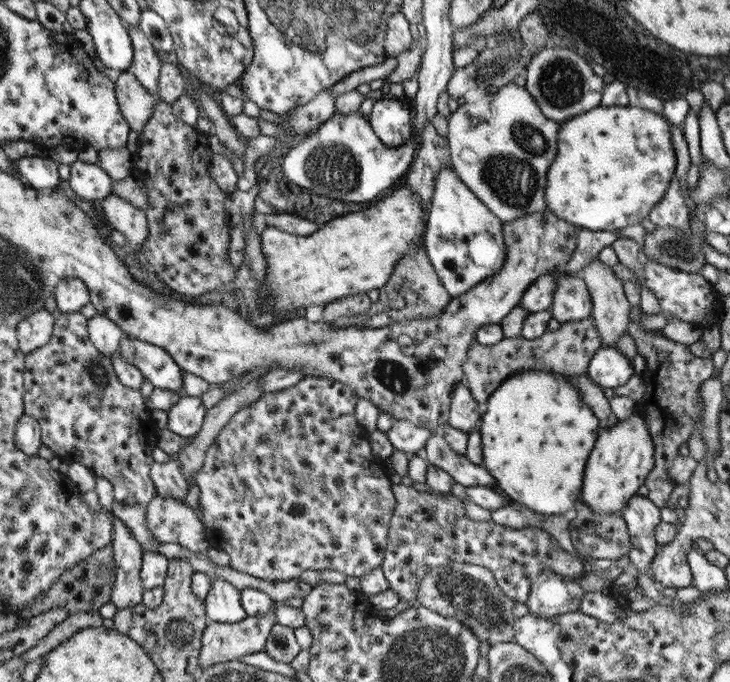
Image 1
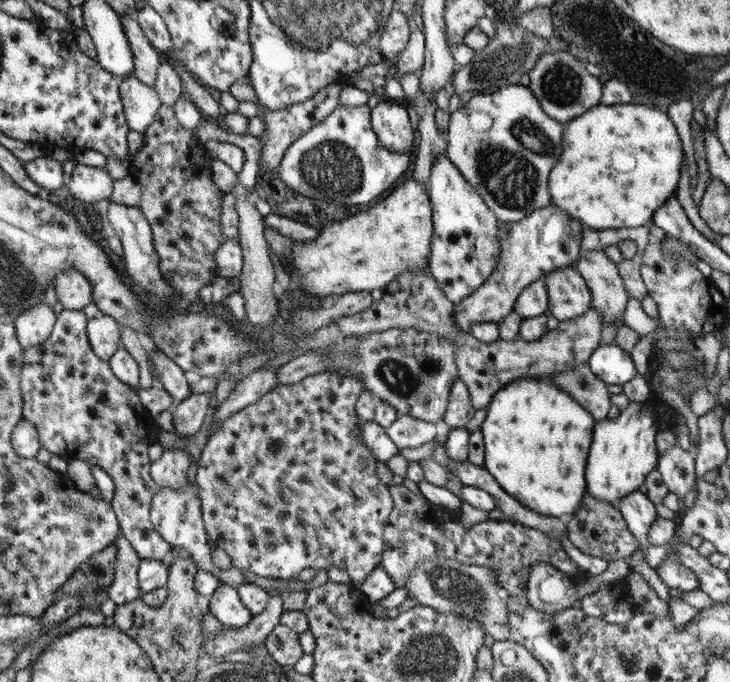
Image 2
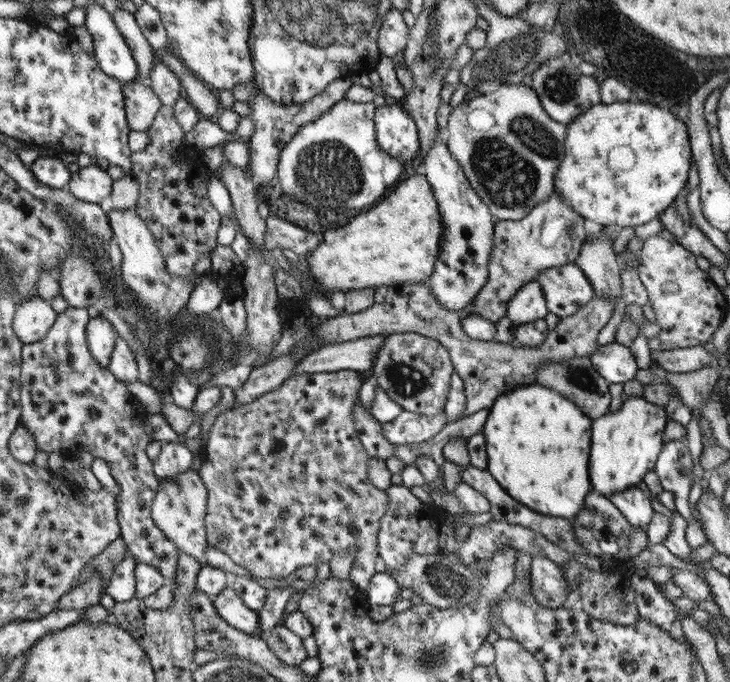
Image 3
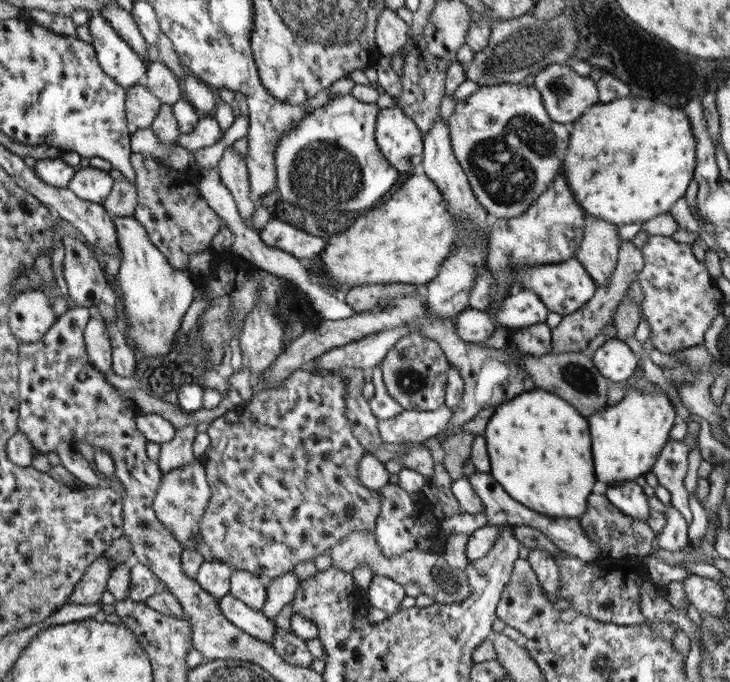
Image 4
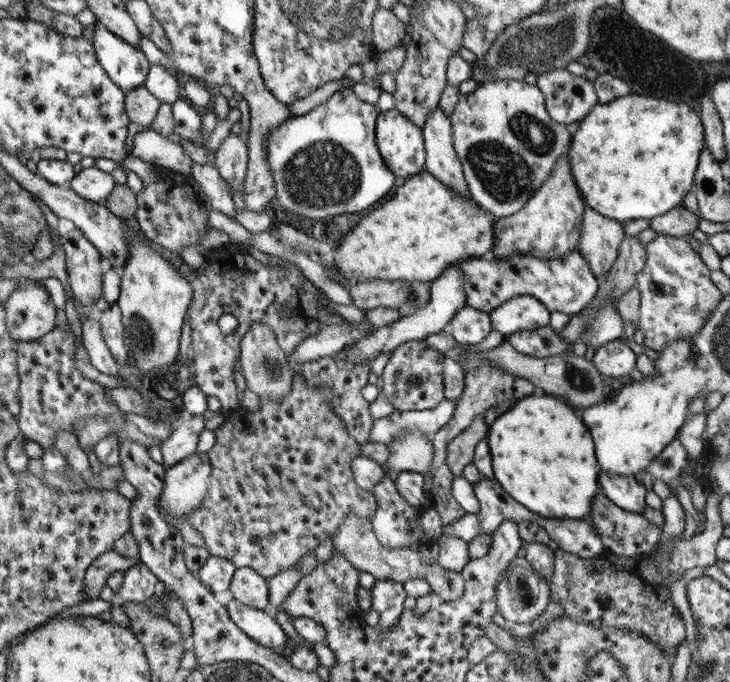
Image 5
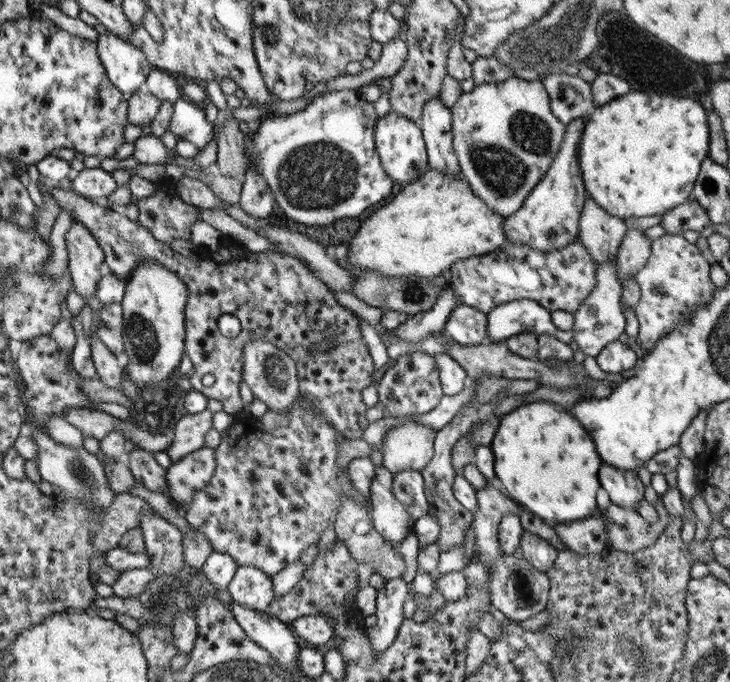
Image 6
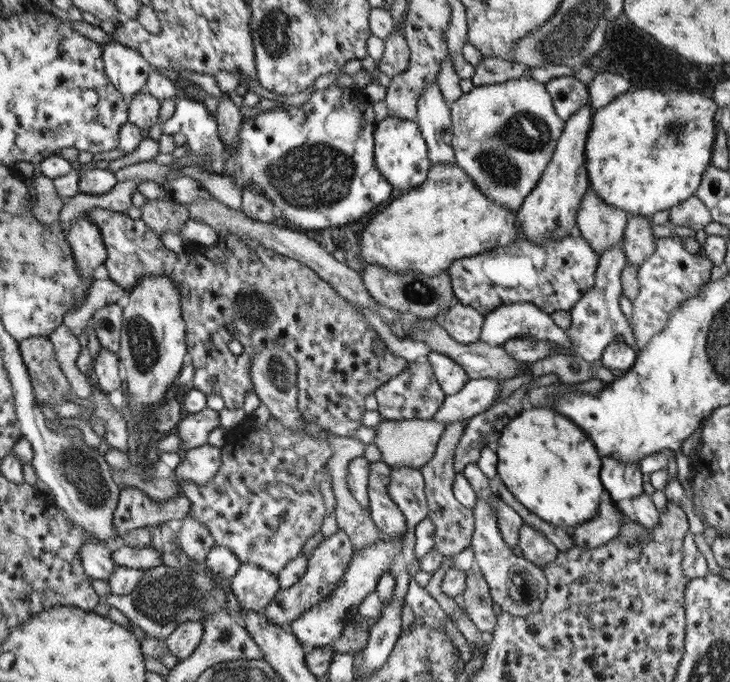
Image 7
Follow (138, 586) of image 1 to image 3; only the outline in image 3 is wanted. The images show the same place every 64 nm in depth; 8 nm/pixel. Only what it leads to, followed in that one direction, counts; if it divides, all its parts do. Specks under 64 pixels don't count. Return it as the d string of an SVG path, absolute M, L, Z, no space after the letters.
M129 553L126 554L126 558L121 560L116 567L114 567L114 573L110 575L110 581L108 581L106 587L106 593L108 593L116 603L132 600L136 594L136 578L134 569L138 562L136 558Z

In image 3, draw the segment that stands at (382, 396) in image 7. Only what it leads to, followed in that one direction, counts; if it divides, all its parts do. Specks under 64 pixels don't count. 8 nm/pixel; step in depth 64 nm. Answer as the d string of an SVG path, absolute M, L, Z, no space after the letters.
M394 332L384 335L384 346L378 350L372 366L372 381L380 385L388 396L402 406L403 411L435 416L445 411L454 366L450 352L434 338L416 332Z

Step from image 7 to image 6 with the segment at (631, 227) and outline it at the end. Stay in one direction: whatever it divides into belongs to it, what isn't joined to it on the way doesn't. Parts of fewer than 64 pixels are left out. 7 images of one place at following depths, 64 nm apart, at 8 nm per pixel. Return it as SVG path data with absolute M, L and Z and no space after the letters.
M627 228L615 260L618 261L618 279L624 284L624 279L635 274L644 267L650 256L650 238L646 237L642 228Z

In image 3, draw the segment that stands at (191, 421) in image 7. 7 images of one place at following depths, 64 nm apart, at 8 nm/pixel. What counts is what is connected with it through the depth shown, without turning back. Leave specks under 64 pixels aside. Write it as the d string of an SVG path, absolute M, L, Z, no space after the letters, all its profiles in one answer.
M179 436L176 442L162 444L162 451L155 459L155 474L160 482L169 482L178 474L191 469L194 455L186 446L186 436Z

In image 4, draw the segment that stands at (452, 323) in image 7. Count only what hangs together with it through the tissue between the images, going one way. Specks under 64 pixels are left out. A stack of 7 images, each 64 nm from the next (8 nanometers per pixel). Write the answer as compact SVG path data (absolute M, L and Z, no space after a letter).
M469 307L452 319L458 338L462 338L464 342L487 344L490 335L495 331L495 320L487 311Z

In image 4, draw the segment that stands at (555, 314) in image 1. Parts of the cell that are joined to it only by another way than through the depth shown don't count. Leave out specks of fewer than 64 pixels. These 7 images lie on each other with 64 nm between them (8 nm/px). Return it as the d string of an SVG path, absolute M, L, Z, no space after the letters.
M574 256L560 263L522 265L516 271L516 290L528 288L548 307L548 312L569 315L582 308L594 295L598 286L596 281L590 277L584 265Z

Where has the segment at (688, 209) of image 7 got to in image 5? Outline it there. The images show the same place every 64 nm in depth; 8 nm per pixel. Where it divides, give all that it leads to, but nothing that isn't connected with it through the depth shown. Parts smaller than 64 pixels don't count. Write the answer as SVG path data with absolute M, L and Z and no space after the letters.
M684 204L672 208L668 212L650 219L650 228L656 234L671 237L683 237L698 230L700 216L693 214Z

